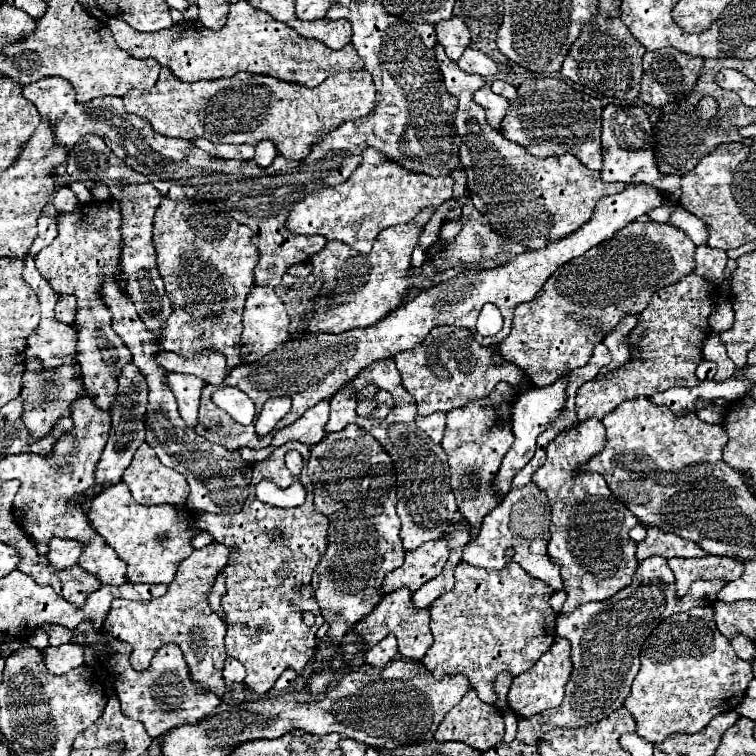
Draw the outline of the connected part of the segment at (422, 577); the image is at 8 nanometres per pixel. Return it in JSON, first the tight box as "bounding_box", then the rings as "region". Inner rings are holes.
{"bounding_box":[380,538,448,596],"region":[[[442,538],[426,542],[412,552],[406,552],[404,564],[398,570],[386,574],[380,594],[384,596],[400,588],[408,588],[410,592],[418,590],[424,582],[436,578],[442,572],[448,554],[448,546]]]}

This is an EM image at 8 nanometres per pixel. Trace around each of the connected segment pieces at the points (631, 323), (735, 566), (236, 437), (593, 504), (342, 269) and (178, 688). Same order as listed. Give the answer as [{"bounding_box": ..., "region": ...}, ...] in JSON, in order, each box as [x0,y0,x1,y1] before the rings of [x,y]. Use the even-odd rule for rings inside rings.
[{"bounding_box":[603,314,638,370],"region":[[[630,314],[628,318],[624,318],[624,322],[620,322],[620,326],[616,326],[616,330],[612,330],[612,334],[608,334],[608,338],[604,338],[603,343],[610,348],[610,354],[612,354],[612,362],[608,370],[620,368],[624,362],[628,362],[630,350],[626,346],[626,336],[632,332],[636,322],[638,322],[638,316]]]},{"bounding_box":[668,556,744,596],"region":[[[706,556],[706,558],[672,558],[668,560],[676,576],[676,596],[688,594],[690,584],[696,580],[720,580],[732,582],[744,570],[742,560],[732,560],[726,556]]]},{"bounding_box":[194,386,264,450],"region":[[[206,386],[202,390],[202,402],[200,402],[200,418],[198,418],[198,424],[194,428],[194,432],[198,436],[204,436],[208,438],[210,442],[216,442],[216,444],[222,444],[226,446],[228,450],[238,450],[238,448],[264,448],[264,438],[258,438],[256,432],[254,432],[254,424],[250,426],[242,426],[238,422],[234,422],[230,416],[208,416],[210,414],[210,408],[208,406],[214,406],[208,398],[204,396],[210,396],[212,394],[212,386]]]},{"bounding_box":[532,418,638,614],"region":[[[588,418],[586,422],[576,424],[572,430],[562,432],[548,446],[548,458],[546,458],[544,466],[540,466],[532,476],[532,482],[536,482],[546,492],[546,496],[552,504],[552,524],[550,524],[552,540],[548,542],[548,554],[550,554],[552,562],[556,562],[560,566],[564,590],[568,594],[566,604],[564,604],[564,614],[572,612],[580,604],[610,598],[612,594],[616,594],[618,590],[622,590],[624,586],[630,584],[634,570],[638,566],[636,542],[632,542],[628,536],[628,532],[638,524],[638,518],[632,512],[628,512],[628,508],[618,498],[614,498],[614,494],[610,492],[610,488],[606,486],[606,482],[600,474],[576,476],[576,468],[580,464],[588,462],[588,458],[592,458],[594,454],[598,454],[604,448],[604,436],[606,436],[604,424],[598,418]]]},{"bounding_box":[308,210,436,332],"region":[[[422,210],[412,222],[396,224],[378,234],[372,252],[360,254],[342,242],[326,242],[326,246],[312,256],[312,274],[324,276],[324,296],[318,298],[318,310],[308,322],[310,332],[346,332],[352,328],[366,328],[382,320],[388,312],[396,310],[408,290],[410,254],[418,246],[424,226],[436,210]]]},{"bounding_box":[46,622,220,738],"region":[[[82,622],[76,630],[68,630],[64,626],[56,626],[56,624],[48,624],[46,626],[48,632],[48,642],[50,646],[60,646],[64,642],[72,642],[74,636],[84,634],[88,638],[88,642],[92,646],[96,646],[98,652],[98,662],[102,666],[102,670],[108,670],[112,680],[114,680],[114,692],[122,702],[122,712],[144,724],[148,736],[156,738],[160,734],[170,732],[176,726],[184,726],[184,724],[198,724],[204,718],[210,718],[214,714],[214,708],[220,704],[220,698],[216,694],[208,692],[198,692],[196,690],[196,682],[190,680],[188,676],[188,666],[184,662],[182,650],[176,644],[166,644],[162,646],[156,656],[152,658],[152,664],[148,670],[134,670],[130,666],[130,652],[132,646],[118,642],[116,638],[108,636],[108,632],[104,630],[94,630],[92,622]]]}]

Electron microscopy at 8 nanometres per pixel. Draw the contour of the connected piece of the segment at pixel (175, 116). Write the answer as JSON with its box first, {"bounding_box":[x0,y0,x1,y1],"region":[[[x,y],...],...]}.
{"bounding_box":[124,68,376,160],"region":[[[162,68],[160,78],[152,90],[130,90],[124,96],[124,106],[128,112],[138,114],[146,120],[150,120],[152,128],[160,132],[162,136],[170,138],[184,138],[184,140],[196,140],[206,138],[210,142],[222,142],[222,144],[252,144],[256,146],[262,140],[270,140],[276,150],[280,150],[280,156],[288,160],[304,160],[312,146],[334,130],[336,126],[344,124],[346,120],[358,120],[364,118],[374,110],[374,94],[376,86],[372,82],[372,76],[366,70],[360,72],[338,72],[328,76],[320,86],[306,88],[302,84],[288,84],[280,82],[270,76],[262,74],[234,74],[232,78],[218,78],[218,80],[200,80],[200,82],[182,82],[170,74],[168,68]]]}

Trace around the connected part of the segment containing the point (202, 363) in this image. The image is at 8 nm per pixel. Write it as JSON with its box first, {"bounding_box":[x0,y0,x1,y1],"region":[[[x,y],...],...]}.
{"bounding_box":[156,352,228,386],"region":[[[160,352],[156,362],[164,364],[164,368],[168,372],[194,374],[194,376],[200,376],[206,384],[214,384],[214,386],[222,384],[222,380],[228,374],[226,360],[224,360],[222,354],[210,354],[210,356],[196,354],[194,358],[184,358],[184,356],[178,356],[178,354]]]}

